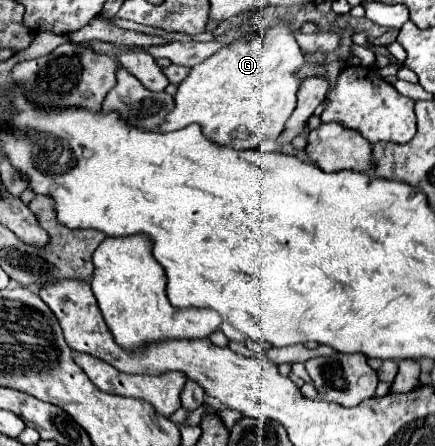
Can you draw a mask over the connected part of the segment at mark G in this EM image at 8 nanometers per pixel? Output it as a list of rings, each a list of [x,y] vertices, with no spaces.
[[[286,24],[274,26],[254,38],[240,38],[190,68],[190,74],[178,84],[174,110],[156,132],[164,134],[188,124],[200,124],[204,138],[234,150],[252,150],[274,142],[296,108],[300,82],[294,72],[302,64],[304,54]]]

